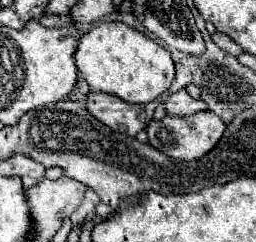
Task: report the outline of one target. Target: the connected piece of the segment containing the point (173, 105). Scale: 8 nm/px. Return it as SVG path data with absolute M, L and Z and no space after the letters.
M180 90L176 94L172 94L166 100L166 112L168 114L178 114L178 116L188 116L188 114L196 114L200 110L208 110L208 104L204 104L202 100L192 98L186 90Z

